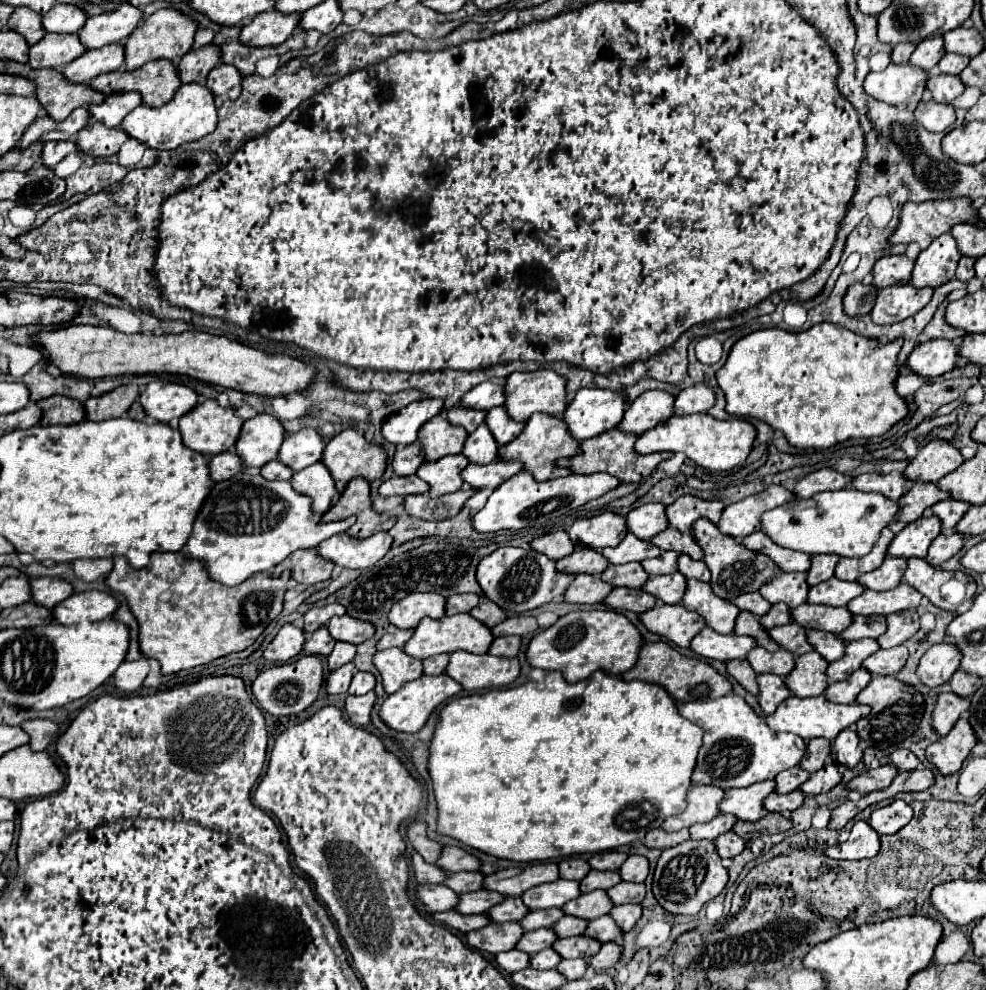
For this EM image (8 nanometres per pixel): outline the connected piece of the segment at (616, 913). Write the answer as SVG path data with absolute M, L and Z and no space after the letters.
M618 905L618 907L612 907L608 915L616 921L622 933L628 933L634 927L634 923L640 919L642 907L640 905Z

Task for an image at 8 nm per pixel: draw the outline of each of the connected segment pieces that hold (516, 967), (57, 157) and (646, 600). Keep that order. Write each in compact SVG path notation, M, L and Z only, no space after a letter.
M512 949L512 951L504 951L504 953L498 953L496 955L496 963L508 971L508 973L514 973L514 971L520 971L520 969L526 969L530 965L530 955L528 953L522 953L518 949Z
M48 141L44 143L44 149L42 149L42 165L46 167L54 167L56 163L60 163L68 153L74 153L74 141Z
M614 587L602 603L608 605L610 609L626 609L626 611L634 611L634 613L644 613L656 605L656 599L648 593L644 593L642 589Z

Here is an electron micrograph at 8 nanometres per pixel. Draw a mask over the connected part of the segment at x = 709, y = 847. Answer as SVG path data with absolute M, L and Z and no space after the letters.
M684 841L676 847L670 847L662 851L654 881L652 881L652 893L656 901L668 911L668 913L684 913L684 915L696 915L704 903L714 899L722 893L722 889L728 883L728 873L720 863L720 857L714 849L714 841Z

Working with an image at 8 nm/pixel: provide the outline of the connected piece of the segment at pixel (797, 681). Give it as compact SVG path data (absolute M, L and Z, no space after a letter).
M814 651L796 657L794 669L784 679L786 689L790 689L790 693L800 699L822 695L824 689L828 687L826 673L824 673L826 665L828 663L822 661L822 657L818 657L818 653Z

